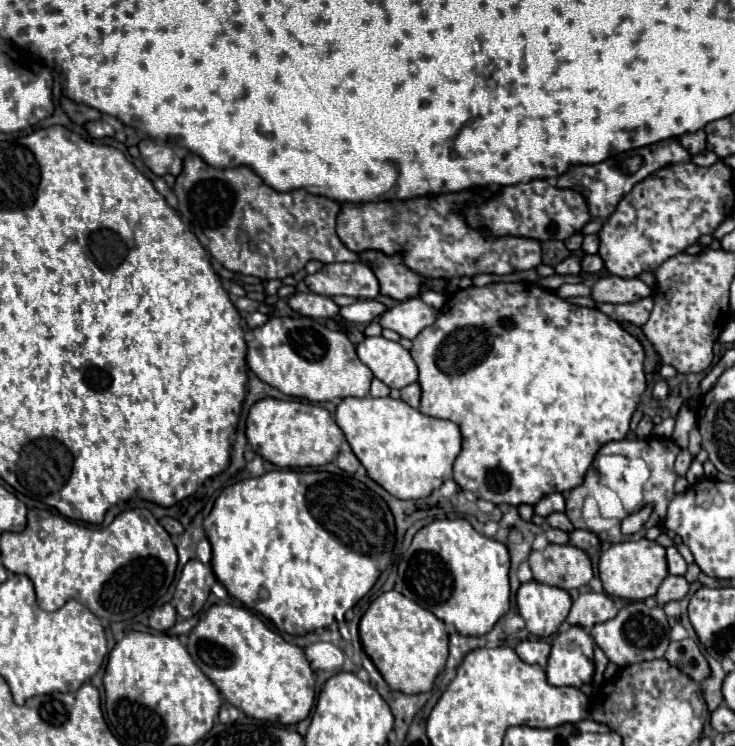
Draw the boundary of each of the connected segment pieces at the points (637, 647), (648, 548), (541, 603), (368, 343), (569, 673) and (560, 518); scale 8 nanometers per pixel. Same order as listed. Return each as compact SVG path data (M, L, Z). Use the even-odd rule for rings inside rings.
M630 602L618 612L616 618L596 624L592 630L592 636L594 636L594 642L604 650L608 660L624 668L628 664L662 658L670 644L670 626L660 606L648 608L644 602Z
M640 538L640 540L628 540L620 544L612 544L608 550L600 554L598 564L600 580L604 584L604 592L618 598L628 600L646 600L648 596L654 596L660 582L668 576L666 566L666 548L658 542Z
M530 580L518 588L516 602L528 632L538 638L556 634L572 606L570 594L566 590L540 584L536 580Z
M384 336L366 338L356 350L360 360L374 372L374 376L390 388L404 388L418 378L414 358L400 346L400 342L386 340Z
M580 626L554 638L546 666L548 682L554 686L580 688L594 680L594 642Z
M554 512L554 514L550 514L550 516L546 518L546 522L548 522L548 526L552 526L552 528L560 528L560 530L564 530L564 532L572 532L572 530L574 530L572 522L570 522L568 516L562 514L562 512Z

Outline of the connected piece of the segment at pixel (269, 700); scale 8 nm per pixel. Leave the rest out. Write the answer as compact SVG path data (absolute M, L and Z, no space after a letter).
M210 606L204 618L190 632L188 652L196 666L212 680L212 684L216 684L222 698L242 710L246 716L288 726L304 720L315 705L315 673L304 656L304 650L296 644L286 642L278 632L270 630L258 616L254 616L244 606Z

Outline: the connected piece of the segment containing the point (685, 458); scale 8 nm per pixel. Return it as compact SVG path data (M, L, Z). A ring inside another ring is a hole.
M684 448L684 450L680 450L680 454L678 454L678 458L676 458L676 472L680 474L680 476L684 476L686 472L688 472L688 468L690 468L690 462L692 462L692 454Z

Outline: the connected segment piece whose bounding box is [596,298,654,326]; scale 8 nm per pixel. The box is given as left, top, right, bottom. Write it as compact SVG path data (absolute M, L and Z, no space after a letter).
M642 298L634 304L596 304L600 312L610 316L616 322L630 322L634 326L642 326L652 310L654 302L652 298Z

